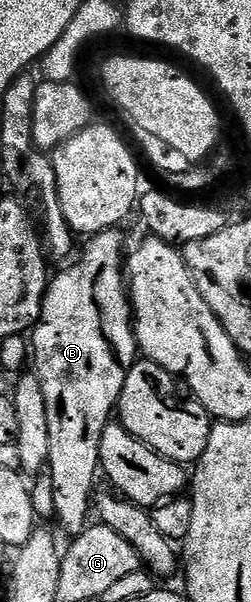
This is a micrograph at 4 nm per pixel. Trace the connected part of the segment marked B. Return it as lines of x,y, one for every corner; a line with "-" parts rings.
117,229
112,231
100,231
98,235
90,235
84,240
85,248
82,249
81,256
79,256
79,251
76,258
68,264
70,267
67,268
66,271
61,271
58,275
56,272
56,274
50,278
49,287
45,291
41,320
37,322
36,327
34,327
31,332
31,367
39,377
39,385
43,385
43,401
47,405
47,437
51,437
47,474
49,482
53,484
54,509
56,511
55,519
56,522
61,522
62,529
69,534
69,537
80,535
86,527
90,526
91,504
95,499
95,486
93,487
93,482
96,481
97,475
99,479
99,468
101,466
103,429
107,429
111,420
114,418
117,403
123,393
123,381
127,381
127,373
139,359
137,335
133,331
133,309
127,290
127,246
125,247
125,239
120,235
121,233
122,232

